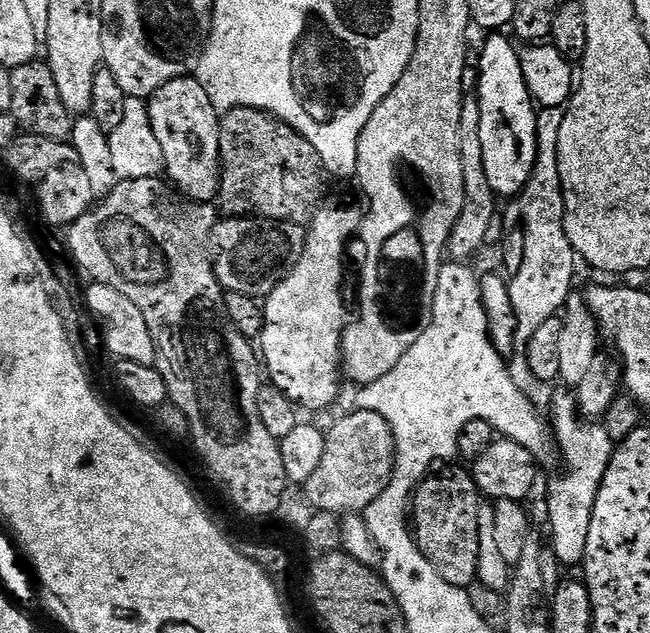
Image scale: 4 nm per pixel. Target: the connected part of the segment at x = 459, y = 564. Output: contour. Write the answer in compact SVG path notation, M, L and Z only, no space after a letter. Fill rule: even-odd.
M444 472L441 476L429 475L421 480L416 487L410 505L410 524L414 529L416 545L422 550L422 554L434 566L450 586L458 586L467 590L478 580L478 518L482 507L482 493L472 481L471 475L464 472Z

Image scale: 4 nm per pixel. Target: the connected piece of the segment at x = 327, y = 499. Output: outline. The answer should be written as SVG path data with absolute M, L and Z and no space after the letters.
M355 411L342 417L332 429L327 429L322 462L318 462L302 485L302 491L308 495L315 511L363 513L392 477L392 470L396 466L396 443L386 418L373 412Z

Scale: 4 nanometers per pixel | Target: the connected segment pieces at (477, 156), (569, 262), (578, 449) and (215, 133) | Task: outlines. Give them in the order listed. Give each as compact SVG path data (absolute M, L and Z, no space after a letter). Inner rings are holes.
M476 98L465 99L460 119L460 157L462 158L462 182L464 183L464 205L458 222L448 239L447 255L456 262L471 261L471 256L484 244L492 219L496 216L498 197L492 191L490 178L486 178L486 166L482 166L482 138L480 137L480 102Z
M541 107L539 109L536 117L536 165L522 193L522 201L524 200L522 229L525 234L525 253L522 259L522 268L508 280L508 289L510 290L510 302L514 302L517 329L525 337L532 336L534 330L538 330L538 326L542 326L542 322L546 322L546 318L557 315L574 292L572 279L576 276L578 257L564 229L564 195L560 192L560 175L558 174L558 130L562 126L563 117L563 107Z
M571 391L568 392L558 393L556 401L552 404L553 420L550 420L550 427L559 449L562 471L559 473L561 476L548 488L548 524L552 527L550 545L557 554L557 558L560 559L561 565L576 564L576 566L580 566L583 565L586 554L586 538L590 538L590 518L594 514L594 502L598 498L598 490L602 486L606 466L610 466L614 441L610 438L608 431L604 429L603 423L593 422L581 415L577 408L575 395Z
M191 75L180 76L176 80L166 82L166 86L162 86L157 92L152 93L147 105L150 126L154 126L158 146L162 146L162 158L167 179L189 200L197 200L199 204L215 201L220 191L221 113L217 112L210 102L210 94L206 94L199 79L193 78Z

